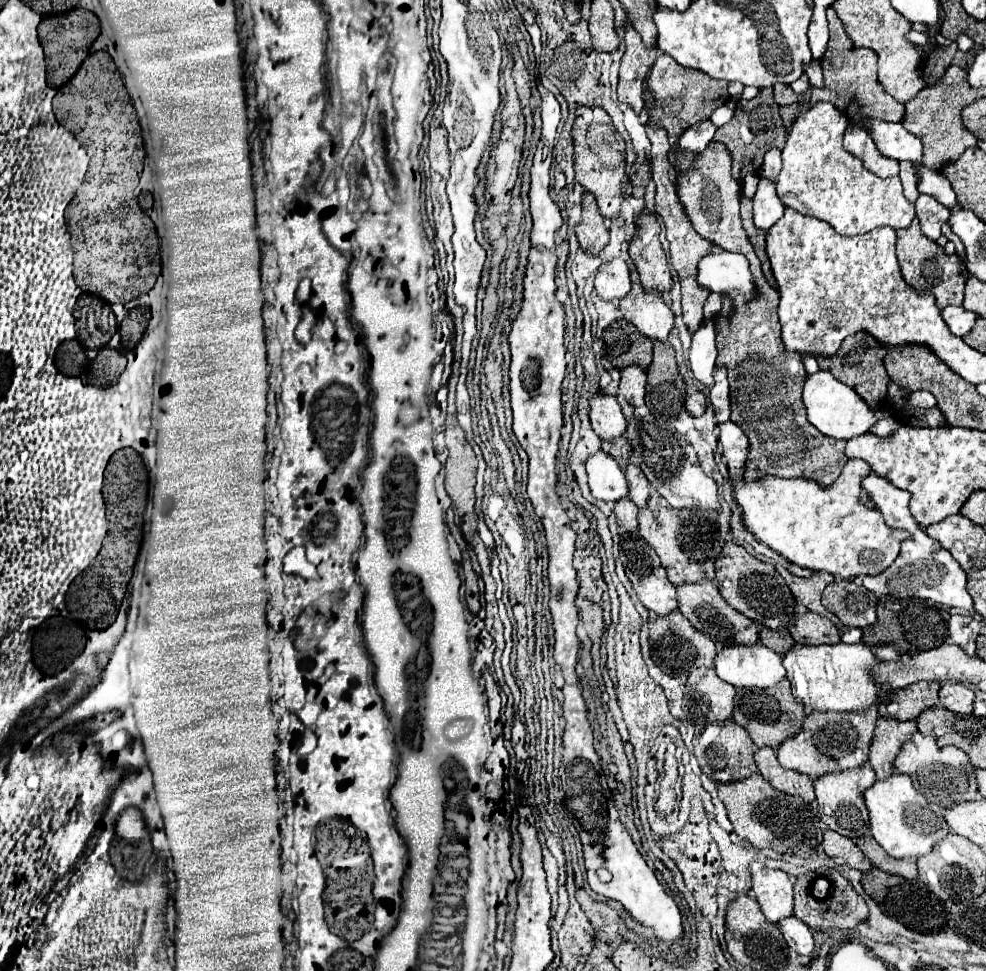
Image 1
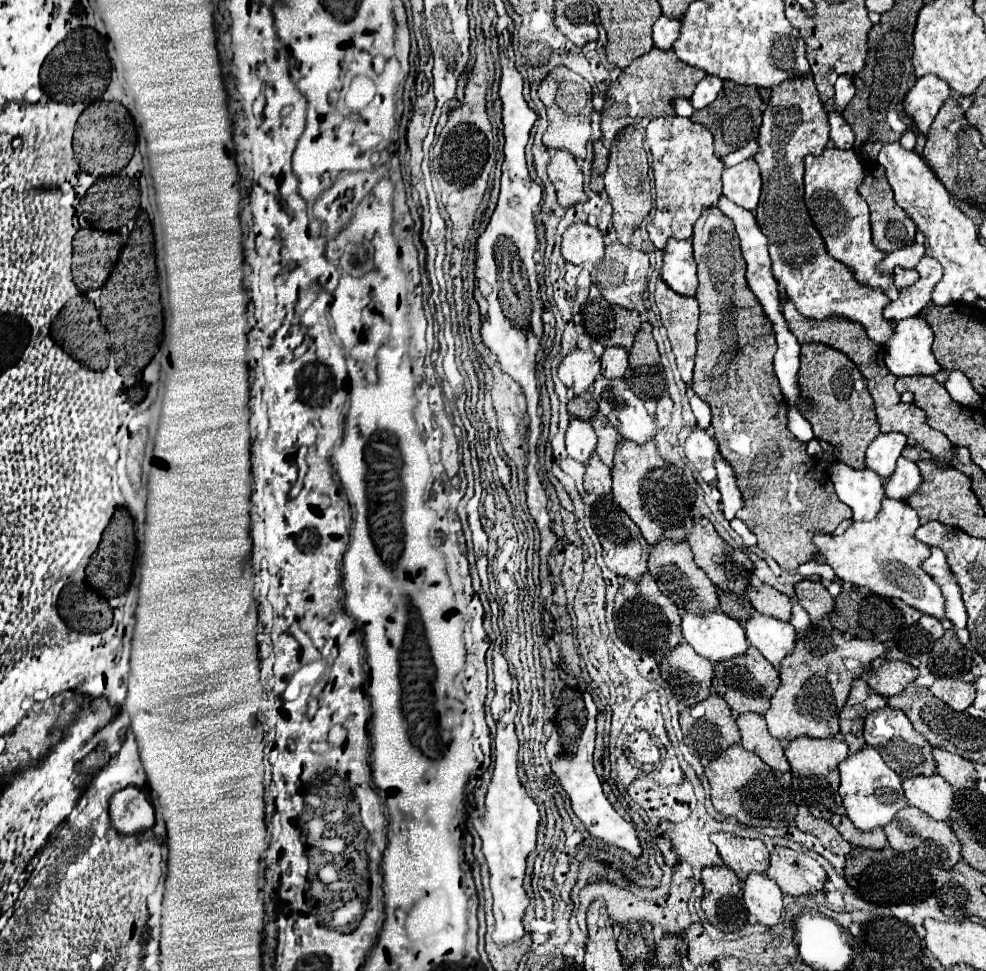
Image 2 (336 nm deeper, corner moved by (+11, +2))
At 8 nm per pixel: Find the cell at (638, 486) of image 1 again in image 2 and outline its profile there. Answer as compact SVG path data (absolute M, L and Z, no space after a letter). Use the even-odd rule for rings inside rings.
M596 414L592 418L592 428L598 436L598 446L596 446L596 454L600 456L600 460L608 466L608 468L614 468L614 452L616 452L616 446L620 442L620 434L616 434L616 428L604 418L604 414Z

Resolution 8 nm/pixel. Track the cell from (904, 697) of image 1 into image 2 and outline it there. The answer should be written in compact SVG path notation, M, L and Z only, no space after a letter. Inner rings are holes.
M886 662L874 672L870 672L866 676L866 682L880 696L890 698L890 696L900 694L910 682L916 680L916 676L918 676L918 670L914 666L906 666L904 662Z

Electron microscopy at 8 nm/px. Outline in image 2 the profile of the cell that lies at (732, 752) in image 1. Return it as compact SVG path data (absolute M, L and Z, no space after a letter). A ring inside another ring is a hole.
M710 694L704 702L698 702L696 706L686 708L680 714L680 726L682 726L688 748L696 756L704 756L708 760L718 758L732 744L740 744L740 730L738 730L736 720L734 720L734 716L730 712L730 706L718 694Z

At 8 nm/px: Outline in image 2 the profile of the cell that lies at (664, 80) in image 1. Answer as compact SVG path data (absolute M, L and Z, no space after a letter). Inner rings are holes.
M652 48L644 56L636 58L628 68L622 70L620 78L608 88L606 94L606 108L602 112L602 136L606 140L616 138L626 126L634 126L636 122L660 116L676 116L672 106L674 98L690 98L696 84L704 78L702 70L694 66L684 66L674 54L674 50L660 50Z

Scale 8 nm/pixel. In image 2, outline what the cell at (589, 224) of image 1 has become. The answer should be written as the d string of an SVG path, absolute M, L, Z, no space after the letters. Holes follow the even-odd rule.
M564 150L552 152L552 158L548 162L548 176L556 188L558 202L564 210L588 202L588 196L582 188L582 172L572 154Z

